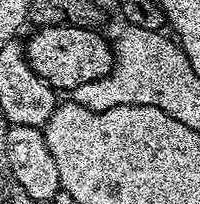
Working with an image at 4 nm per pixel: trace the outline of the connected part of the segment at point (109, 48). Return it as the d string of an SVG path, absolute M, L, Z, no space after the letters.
M41 25L35 32L36 34L29 41L26 41L28 65L51 89L71 91L82 87L82 83L98 80L99 77L104 76L105 73L111 70L114 49L110 41L103 37L103 32L87 29L86 27L70 27L69 25Z

